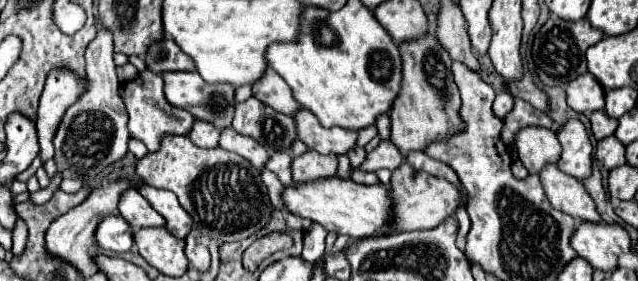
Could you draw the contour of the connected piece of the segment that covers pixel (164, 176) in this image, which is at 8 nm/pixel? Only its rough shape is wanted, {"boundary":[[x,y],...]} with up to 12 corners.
{"boundary":[[167,135],[137,177],[173,191],[205,239],[241,241],[271,219],[261,173]]}

